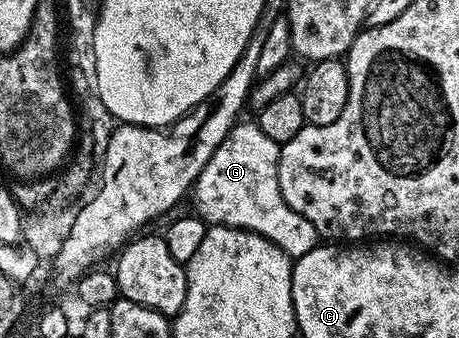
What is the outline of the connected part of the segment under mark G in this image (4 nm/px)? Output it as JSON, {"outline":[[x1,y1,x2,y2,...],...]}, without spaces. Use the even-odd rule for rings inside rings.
{"outline":[[240,121,217,145,217,153,209,157,209,165,201,169,195,179,193,196,200,219,208,225,240,227,273,241,292,260,320,246,317,229,301,213,289,209,285,197,281,197,281,185,277,181,280,144,261,133,258,122]]}

